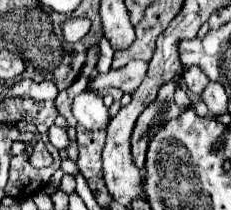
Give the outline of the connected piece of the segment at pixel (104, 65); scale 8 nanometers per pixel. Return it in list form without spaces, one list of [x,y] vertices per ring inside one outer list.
[[[101,37],[99,49],[101,49],[101,57],[97,63],[97,73],[107,73],[111,67],[111,59],[113,59],[113,49],[111,49],[111,43],[107,43],[107,37]]]

